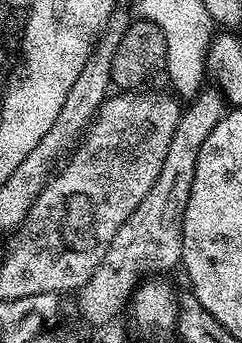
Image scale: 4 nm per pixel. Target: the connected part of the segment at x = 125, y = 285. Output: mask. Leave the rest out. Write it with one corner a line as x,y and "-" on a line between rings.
206,85
185,106
154,185
136,211
114,234
92,277
77,290
78,309
90,322
100,325
117,318
122,307
127,306
136,292
140,281
152,274
167,273
181,264
186,204
189,203
190,189
193,187
198,153
226,112
223,92
214,87

